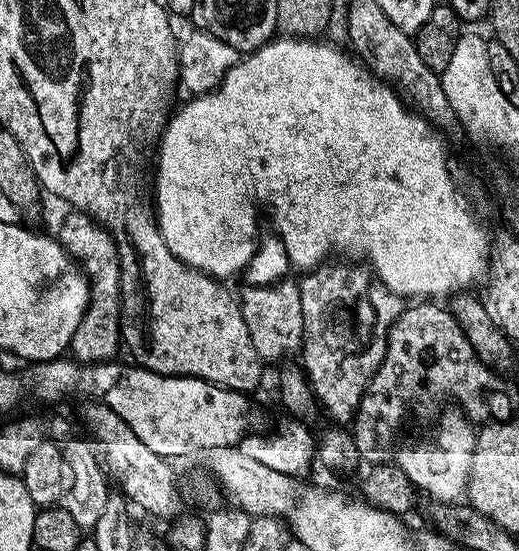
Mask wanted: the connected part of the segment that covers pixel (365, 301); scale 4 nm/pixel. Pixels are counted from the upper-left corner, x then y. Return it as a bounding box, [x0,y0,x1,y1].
[299,262,405,422]

